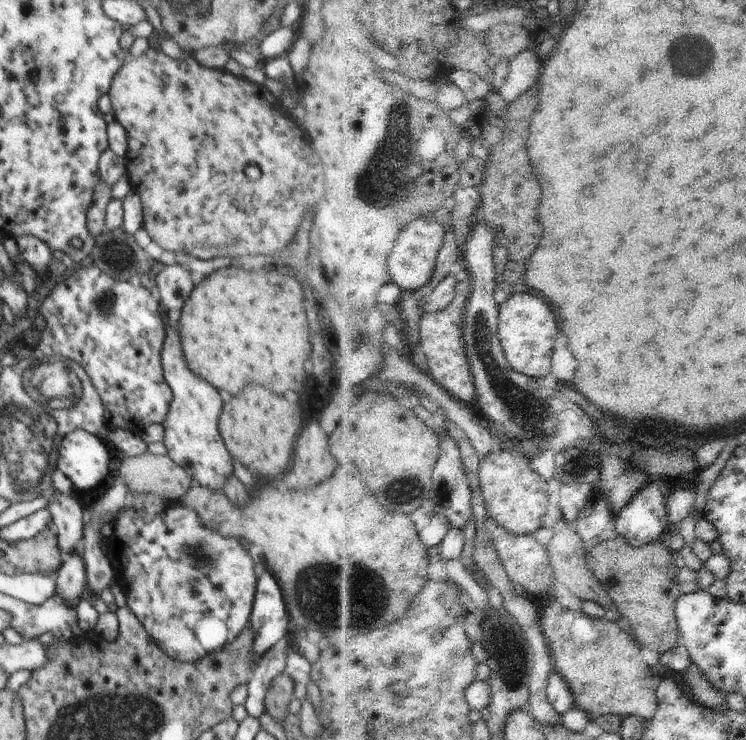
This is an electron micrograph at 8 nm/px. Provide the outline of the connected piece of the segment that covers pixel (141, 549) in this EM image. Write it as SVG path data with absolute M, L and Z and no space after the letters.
M133 494L129 503L126 505L120 516L113 521L111 541L111 566L116 572L118 584L122 587L126 596L126 602L129 609L136 615L136 618L142 623L144 630L152 637L152 640L168 655L171 659L179 660L183 663L197 663L208 654L222 650L226 644L230 644L236 640L236 637L250 621L250 613L254 604L256 594L257 577L260 567L254 564L254 560L250 557L248 550L242 546L239 537L225 537L218 534L216 530L206 528L197 512L182 506L180 502L171 503L164 500L162 496L156 494Z

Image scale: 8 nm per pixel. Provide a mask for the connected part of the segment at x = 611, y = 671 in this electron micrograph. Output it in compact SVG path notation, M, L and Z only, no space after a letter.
M555 597L547 602L541 620L555 657L555 670L568 681L578 707L590 715L656 718L659 693L652 688L654 672L644 662L635 635L626 632L620 621L588 616L583 610L564 610Z

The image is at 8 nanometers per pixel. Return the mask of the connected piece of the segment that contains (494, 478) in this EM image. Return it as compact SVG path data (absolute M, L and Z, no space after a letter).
M516 447L515 451L512 451L498 450L498 452L490 453L488 458L481 460L479 474L484 489L485 506L488 515L498 522L498 527L510 530L516 536L531 535L546 524L546 514L548 514L548 508L550 508L549 480L544 479L538 472L532 470L532 460L524 454L520 454L519 448Z

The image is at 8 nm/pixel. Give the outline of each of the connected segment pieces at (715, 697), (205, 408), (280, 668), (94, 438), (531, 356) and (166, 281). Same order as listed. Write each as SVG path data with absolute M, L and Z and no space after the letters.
M696 662L692 664L692 668L687 672L687 682L696 698L703 705L716 710L716 712L730 712L725 694L712 686L710 678L702 672L702 668Z
M166 319L166 338L161 356L163 375L172 391L168 416L164 420L164 440L167 455L191 476L195 484L216 492L223 492L224 484L234 475L234 465L218 430L218 421L224 406L220 394L206 380L190 372L181 347L180 335Z
M266 652L252 669L252 676L247 682L247 699L245 702L248 715L259 718L266 712L264 699L270 688L270 684L276 676L283 674L287 663L285 653L278 652L276 656L271 656Z
M76 429L64 435L57 458L57 468L79 490L90 490L108 476L110 454L97 435Z
M516 293L501 304L500 338L502 346L507 352L510 364L518 372L527 374L530 378L546 378L548 374L552 374L556 340L558 340L558 334L561 333L554 308L538 296Z
M182 263L180 265L166 265L156 276L159 303L165 314L170 310L181 310L188 300L192 288L195 287L190 280L190 271Z

